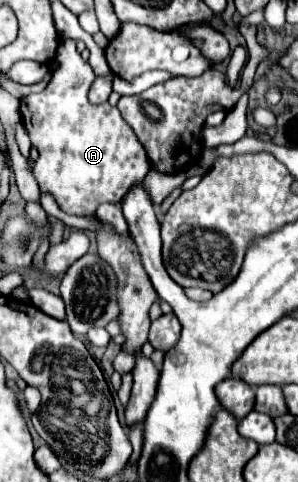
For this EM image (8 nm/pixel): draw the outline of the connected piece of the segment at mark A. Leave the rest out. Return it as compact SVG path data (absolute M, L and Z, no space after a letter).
M63 40L56 53L59 68L39 94L21 100L21 120L39 150L33 176L43 194L51 194L57 206L75 216L93 216L99 204L119 202L131 182L139 182L149 172L149 160L135 138L131 126L107 126L107 120L79 116L79 100L87 94L87 62L79 56L76 41Z

